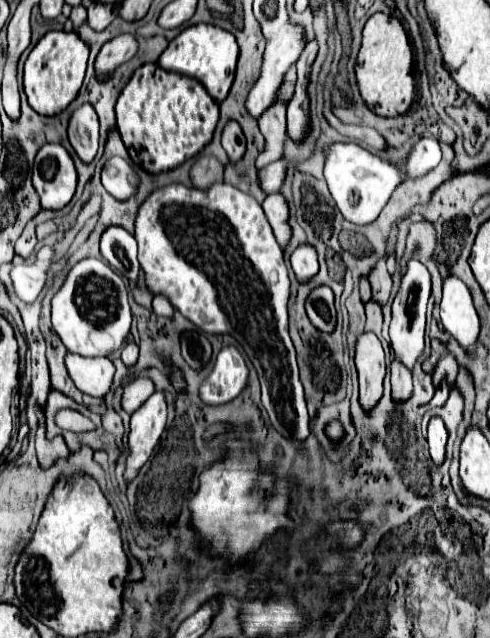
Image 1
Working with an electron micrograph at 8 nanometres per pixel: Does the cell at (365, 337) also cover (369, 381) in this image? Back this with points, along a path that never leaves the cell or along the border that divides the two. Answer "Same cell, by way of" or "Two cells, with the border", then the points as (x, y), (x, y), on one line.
Same cell, by way of (366, 359)

